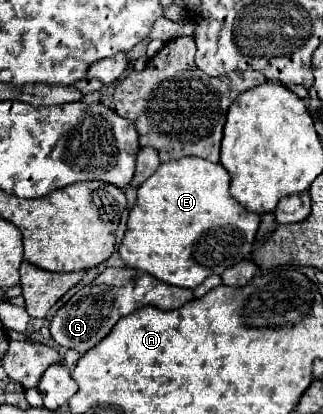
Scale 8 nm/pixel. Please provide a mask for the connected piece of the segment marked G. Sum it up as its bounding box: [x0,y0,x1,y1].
[49,268,193,354]

